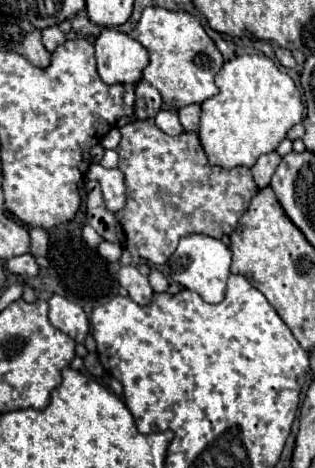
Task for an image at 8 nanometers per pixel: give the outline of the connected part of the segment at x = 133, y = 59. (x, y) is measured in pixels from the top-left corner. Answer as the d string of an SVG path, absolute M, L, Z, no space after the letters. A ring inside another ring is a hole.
M117 29L101 31L95 41L95 57L97 71L107 85L139 83L149 61L147 49L139 41Z

